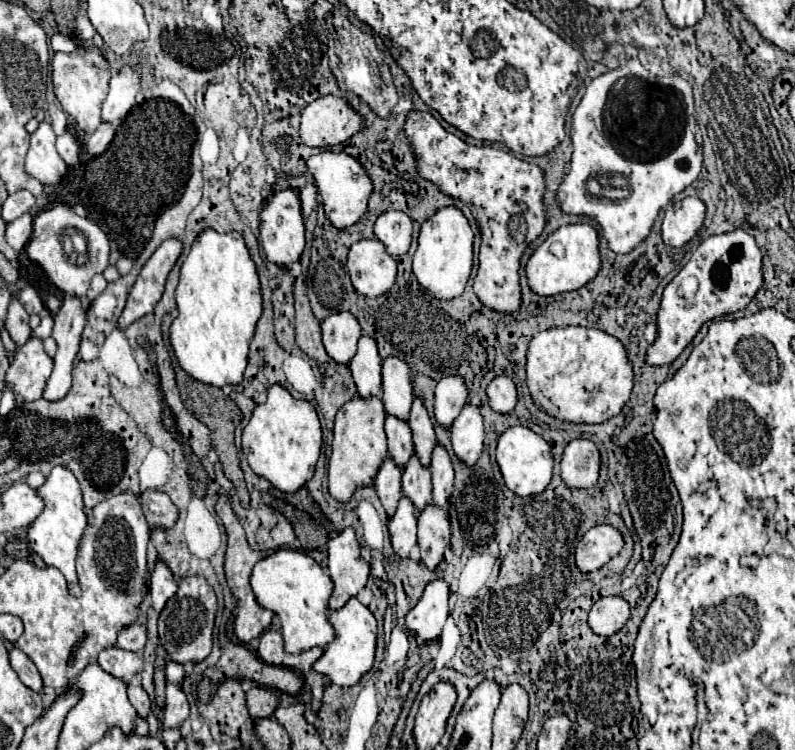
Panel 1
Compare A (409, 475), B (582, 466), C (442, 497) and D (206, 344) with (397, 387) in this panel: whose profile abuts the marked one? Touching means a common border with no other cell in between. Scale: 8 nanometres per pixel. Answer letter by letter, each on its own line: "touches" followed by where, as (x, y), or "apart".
A: apart
B: apart
C: apart
D: apart

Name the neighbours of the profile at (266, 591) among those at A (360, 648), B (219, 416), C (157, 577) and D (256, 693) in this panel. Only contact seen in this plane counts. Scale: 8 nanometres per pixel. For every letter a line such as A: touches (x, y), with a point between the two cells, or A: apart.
A: touches (333, 628)
B: apart
C: apart
D: apart

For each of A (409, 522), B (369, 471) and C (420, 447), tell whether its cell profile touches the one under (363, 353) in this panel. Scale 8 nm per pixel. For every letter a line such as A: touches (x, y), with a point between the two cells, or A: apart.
A: apart
B: touches (368, 396)
C: apart

